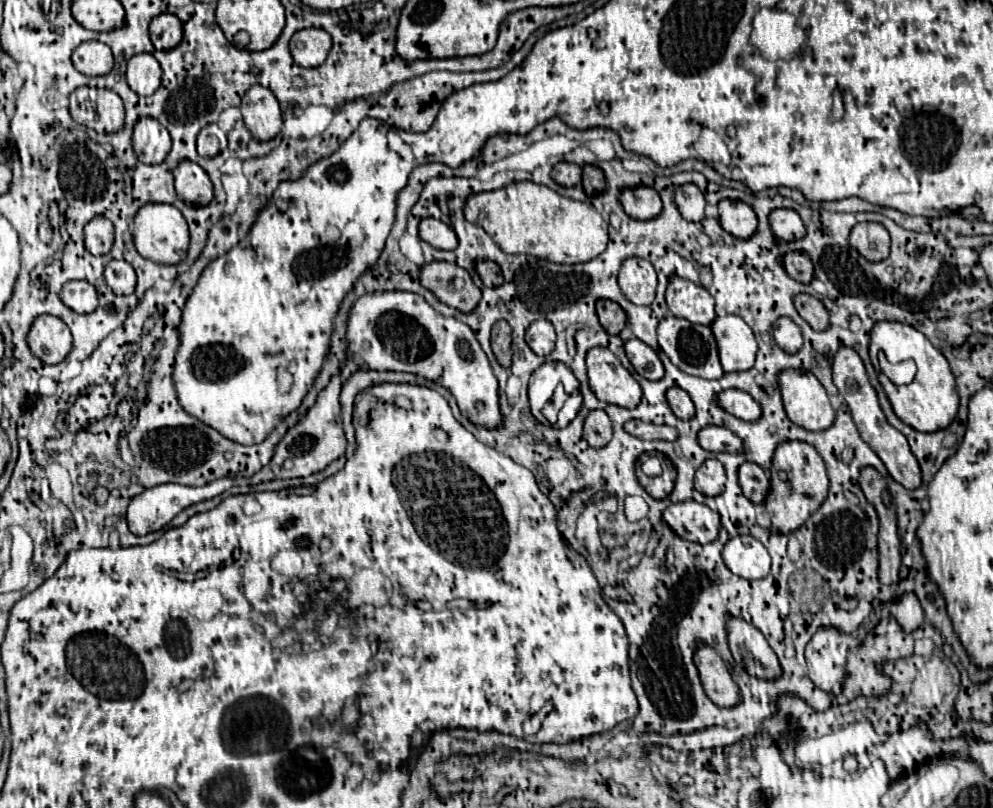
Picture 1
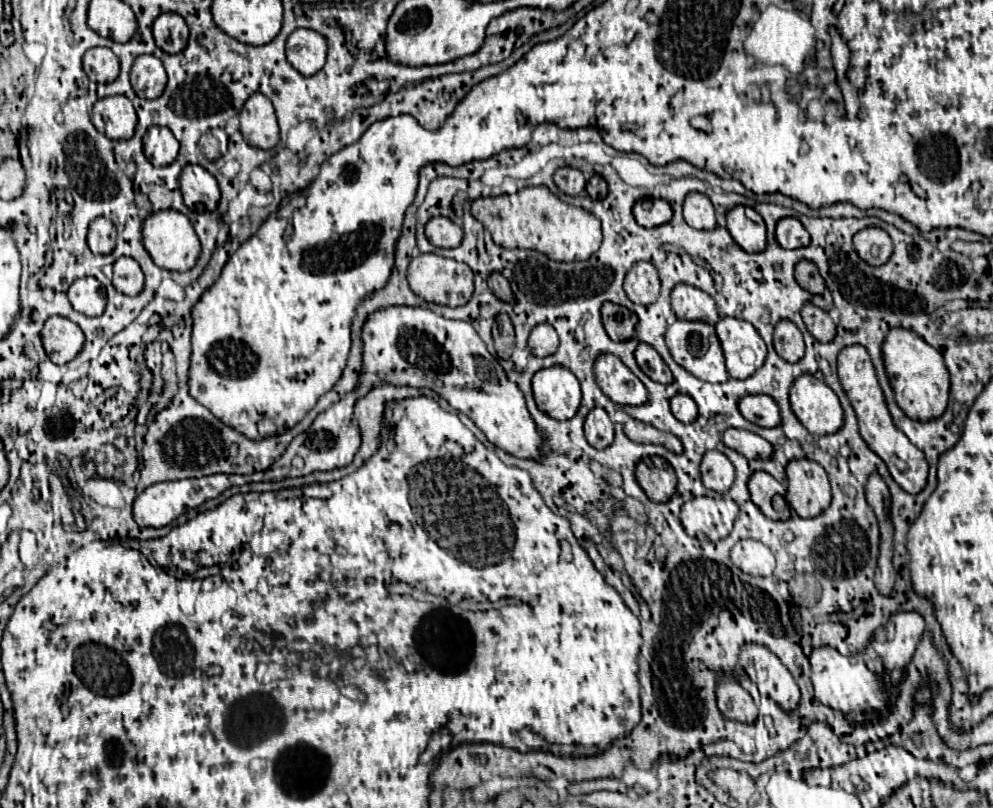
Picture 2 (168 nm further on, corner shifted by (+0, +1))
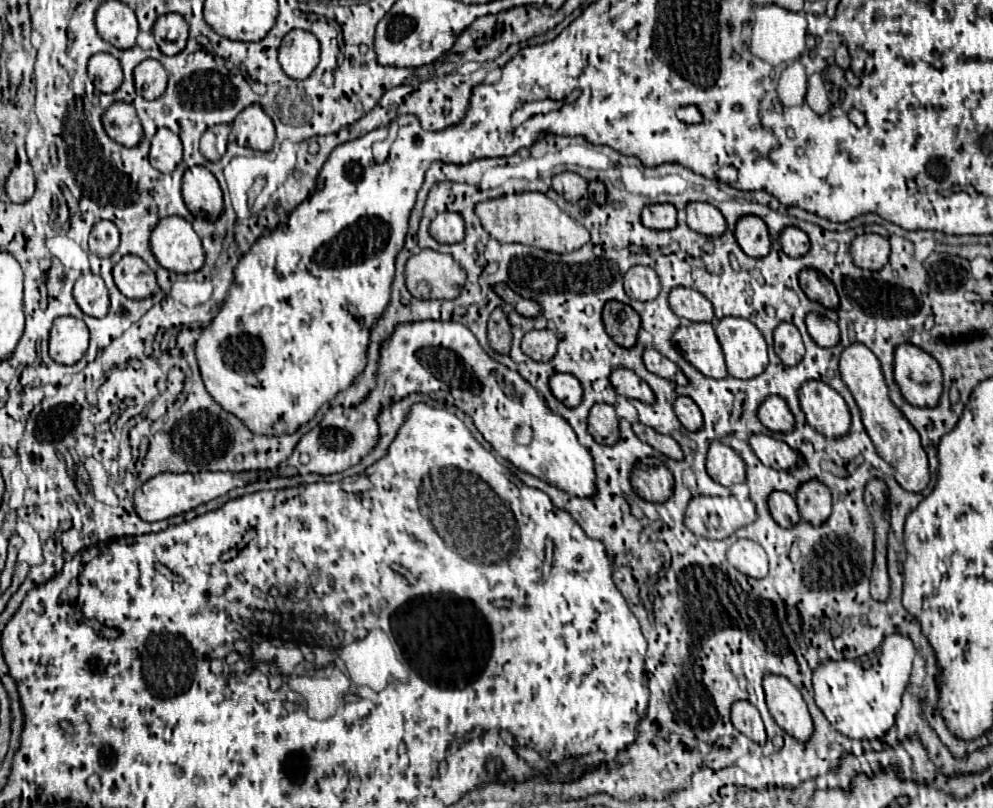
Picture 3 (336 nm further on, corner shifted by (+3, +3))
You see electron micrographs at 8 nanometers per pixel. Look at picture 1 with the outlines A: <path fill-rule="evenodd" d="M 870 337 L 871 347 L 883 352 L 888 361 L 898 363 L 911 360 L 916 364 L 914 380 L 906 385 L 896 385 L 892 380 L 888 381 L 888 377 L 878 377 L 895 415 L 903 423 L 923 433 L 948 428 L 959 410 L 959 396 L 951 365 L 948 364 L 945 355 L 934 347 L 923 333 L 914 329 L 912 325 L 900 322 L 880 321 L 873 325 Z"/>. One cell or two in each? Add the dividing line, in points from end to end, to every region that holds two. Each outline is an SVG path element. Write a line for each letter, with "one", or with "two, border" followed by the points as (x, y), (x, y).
A: one

